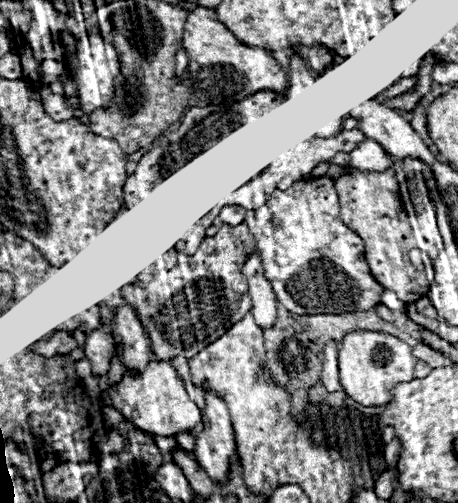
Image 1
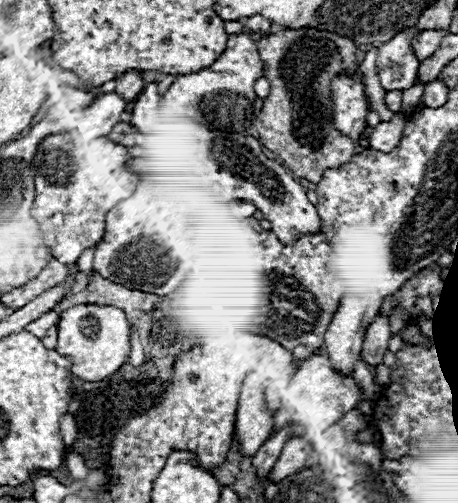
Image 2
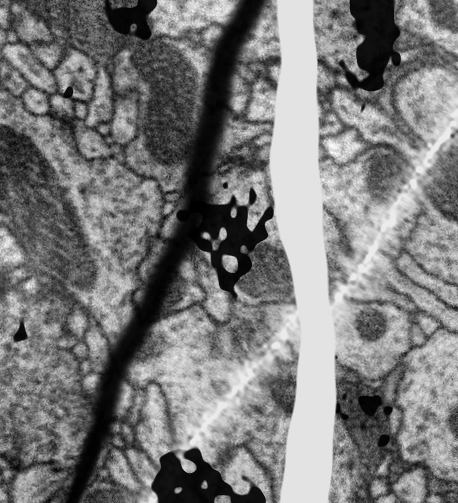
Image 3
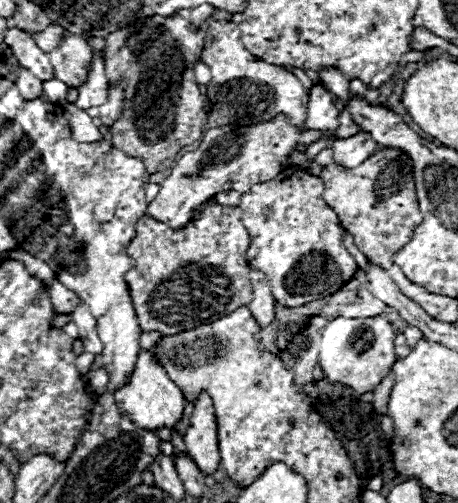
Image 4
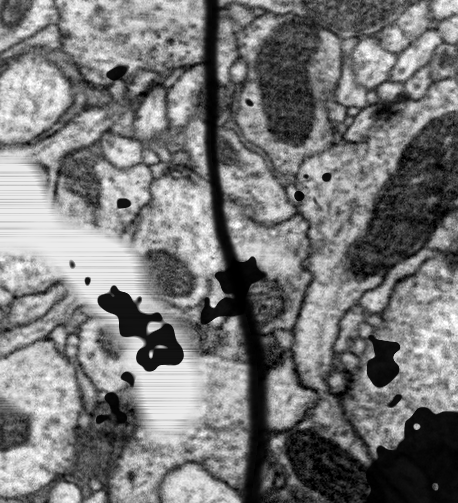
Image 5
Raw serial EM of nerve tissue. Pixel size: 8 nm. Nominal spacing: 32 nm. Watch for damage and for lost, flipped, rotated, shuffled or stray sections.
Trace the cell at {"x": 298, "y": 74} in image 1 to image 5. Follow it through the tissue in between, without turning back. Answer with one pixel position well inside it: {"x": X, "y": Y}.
{"x": 149, "y": 119}

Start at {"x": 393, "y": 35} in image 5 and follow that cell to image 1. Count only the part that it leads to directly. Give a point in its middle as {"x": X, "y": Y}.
{"x": 19, "y": 19}

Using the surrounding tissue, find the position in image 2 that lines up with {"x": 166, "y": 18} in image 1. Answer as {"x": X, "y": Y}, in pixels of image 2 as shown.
{"x": 277, "y": 50}

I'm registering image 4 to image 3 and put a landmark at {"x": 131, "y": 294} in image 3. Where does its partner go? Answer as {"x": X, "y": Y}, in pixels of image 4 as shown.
{"x": 120, "y": 275}

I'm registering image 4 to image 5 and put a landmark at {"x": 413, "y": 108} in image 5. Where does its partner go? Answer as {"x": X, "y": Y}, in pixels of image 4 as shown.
{"x": 33, "y": 108}

